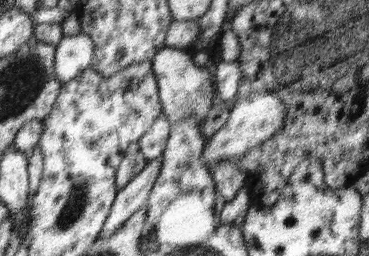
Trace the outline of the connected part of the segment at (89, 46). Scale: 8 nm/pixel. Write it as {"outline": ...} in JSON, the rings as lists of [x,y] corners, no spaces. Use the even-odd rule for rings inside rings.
{"outline":[[[80,32],[75,36],[64,36],[57,44],[54,54],[54,73],[64,85],[82,70],[91,66],[94,44],[88,34]]]}

